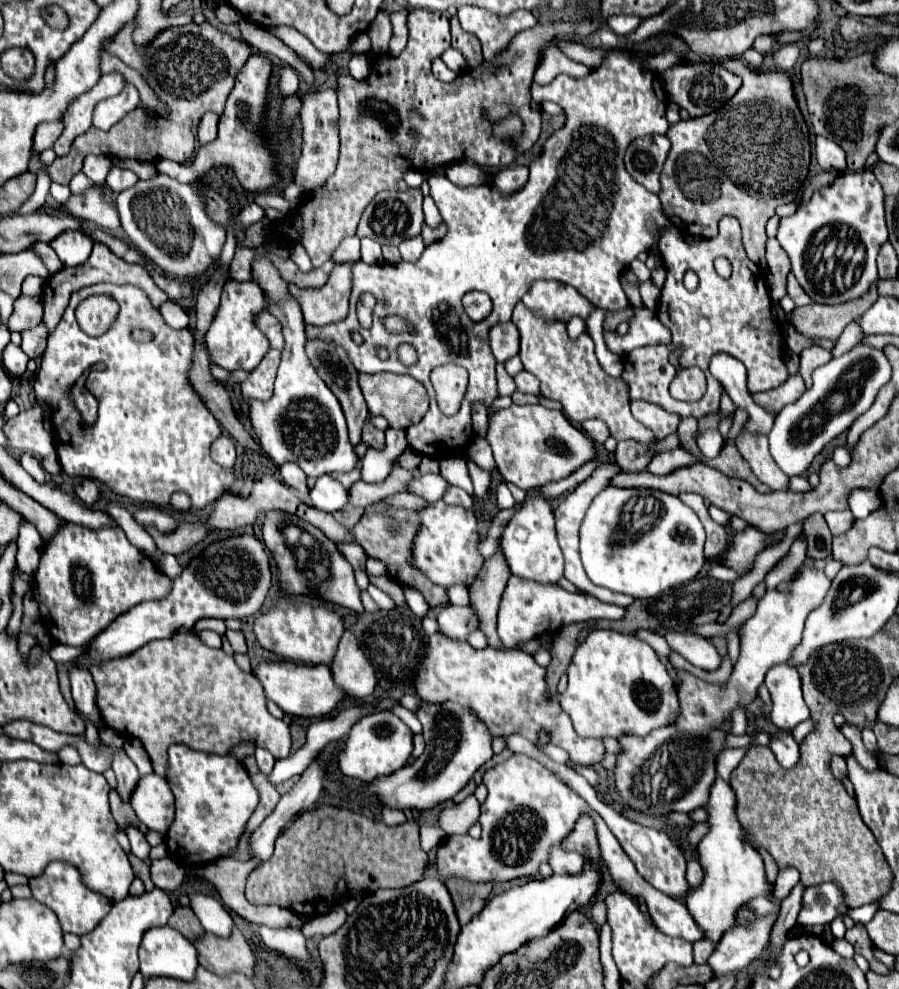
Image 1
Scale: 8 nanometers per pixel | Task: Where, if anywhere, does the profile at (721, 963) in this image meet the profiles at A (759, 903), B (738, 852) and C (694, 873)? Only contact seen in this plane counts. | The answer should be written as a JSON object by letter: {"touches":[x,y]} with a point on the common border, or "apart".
{"A":{"touches":[766,915]},"B":{"touches":[724,934]},"C":"apart"}

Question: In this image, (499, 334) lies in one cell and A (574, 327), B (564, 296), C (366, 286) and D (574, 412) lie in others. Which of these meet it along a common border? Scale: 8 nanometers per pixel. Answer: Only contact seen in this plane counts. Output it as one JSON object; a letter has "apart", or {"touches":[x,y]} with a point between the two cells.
{"A":"apart","B":"apart","C":{"touches":[489,339]},"D":{"touches":[518,334]}}

